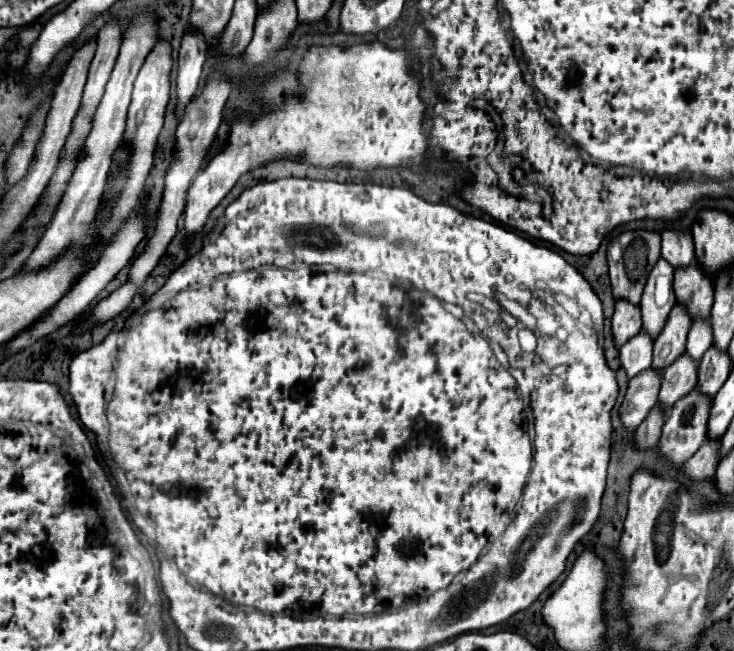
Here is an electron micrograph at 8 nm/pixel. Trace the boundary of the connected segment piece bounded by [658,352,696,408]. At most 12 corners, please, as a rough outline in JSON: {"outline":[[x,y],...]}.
{"outline":[[680,354],[664,370],[660,402],[670,408],[696,386],[696,364]]}

